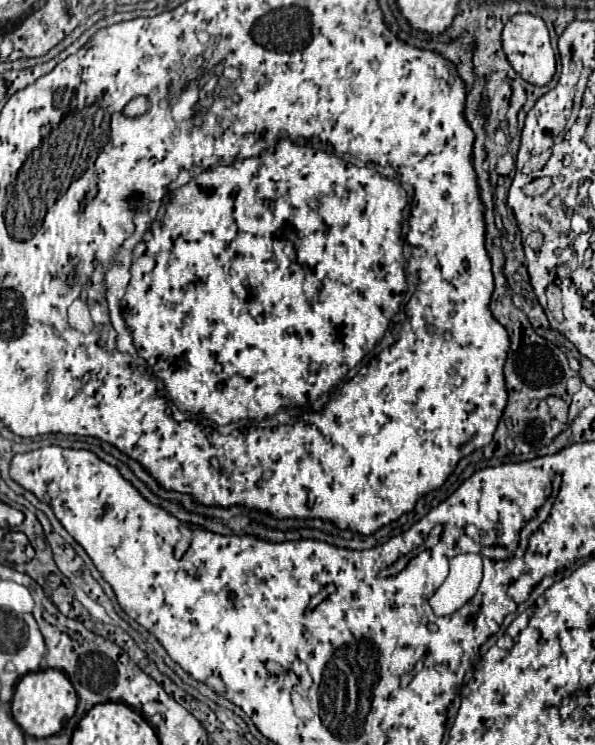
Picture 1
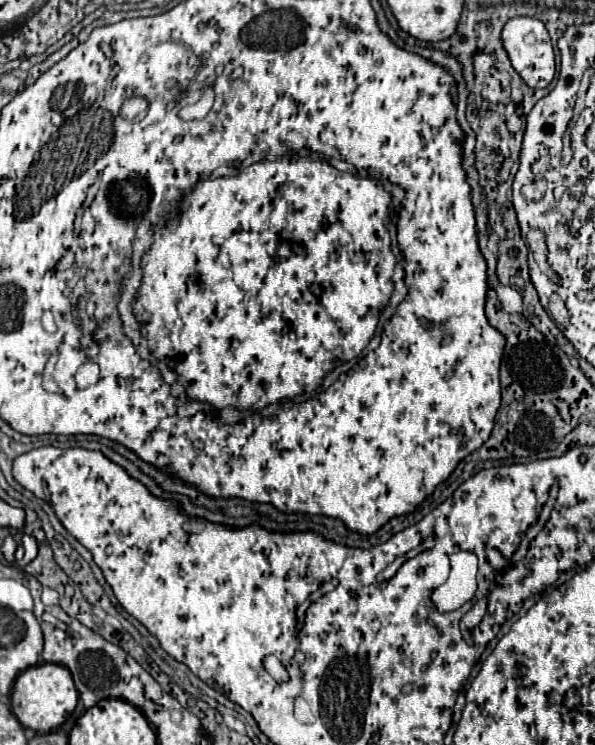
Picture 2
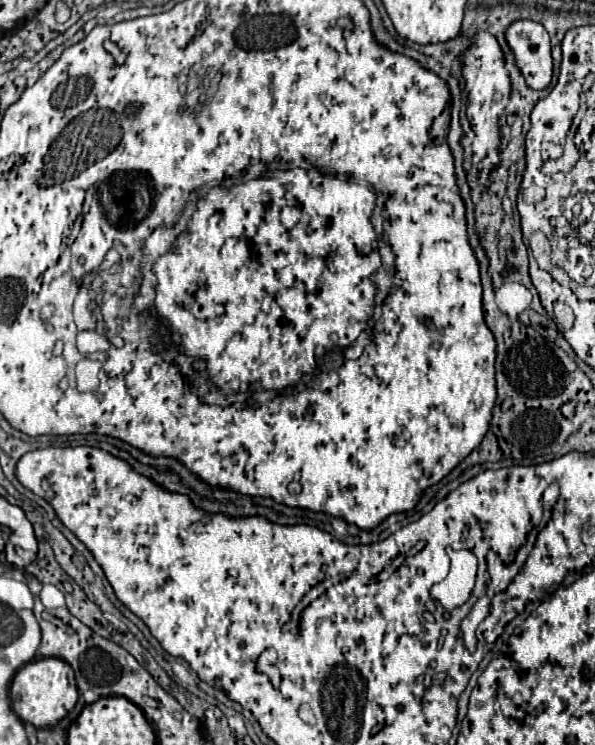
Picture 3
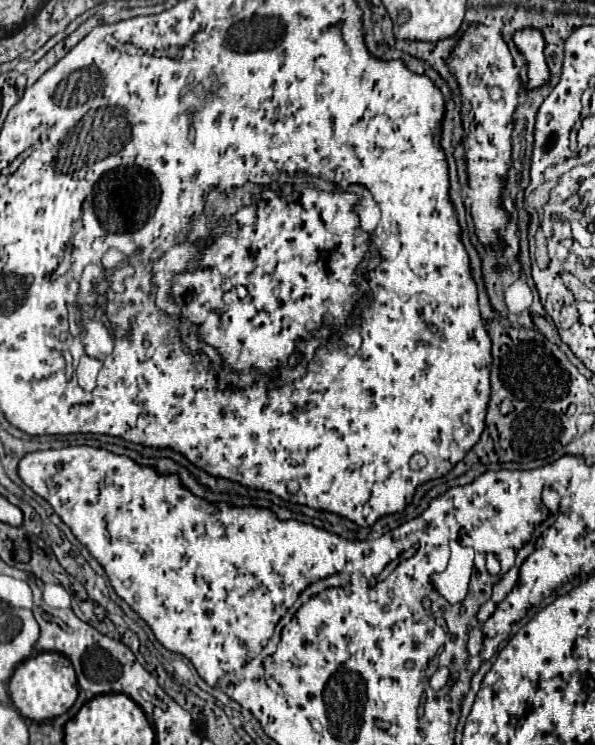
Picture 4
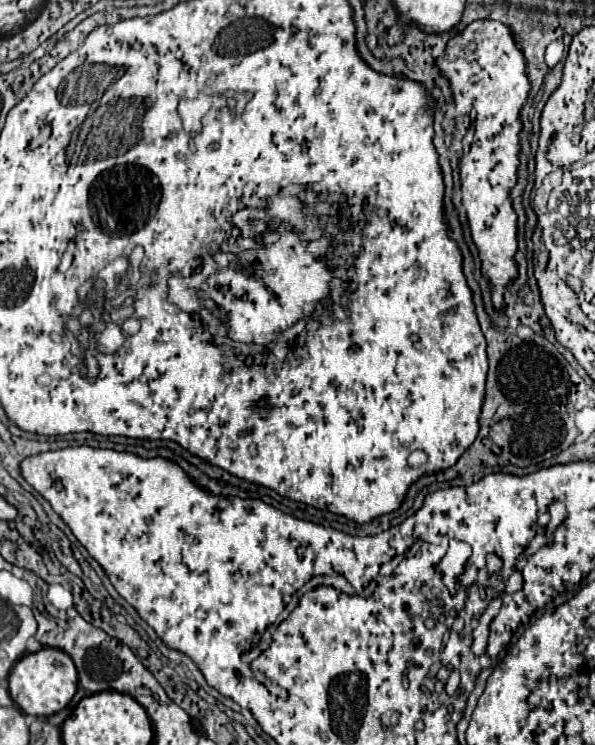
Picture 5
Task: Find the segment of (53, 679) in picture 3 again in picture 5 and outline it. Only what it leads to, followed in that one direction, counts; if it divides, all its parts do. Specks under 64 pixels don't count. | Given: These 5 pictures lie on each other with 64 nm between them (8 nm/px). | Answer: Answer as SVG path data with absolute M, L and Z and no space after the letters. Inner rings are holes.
M42 648L38 652L24 654L8 676L10 696L22 712L32 716L52 716L68 706L78 688L78 674L72 658L58 648Z

